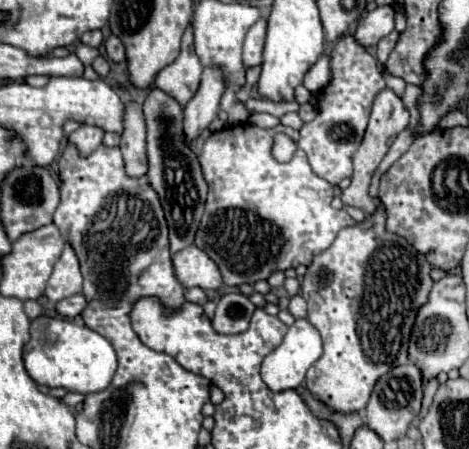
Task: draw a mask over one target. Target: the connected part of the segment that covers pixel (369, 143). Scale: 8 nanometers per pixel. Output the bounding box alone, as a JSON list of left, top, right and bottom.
[341,88,409,214]

